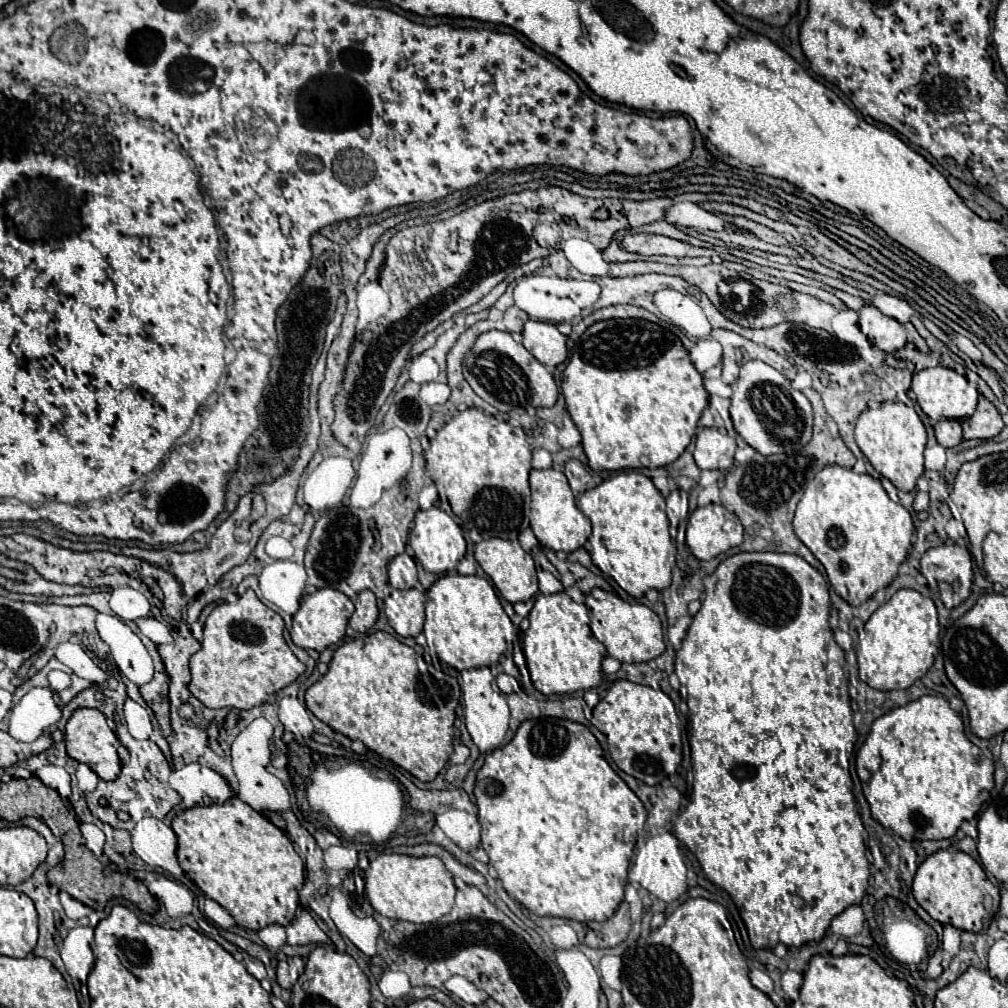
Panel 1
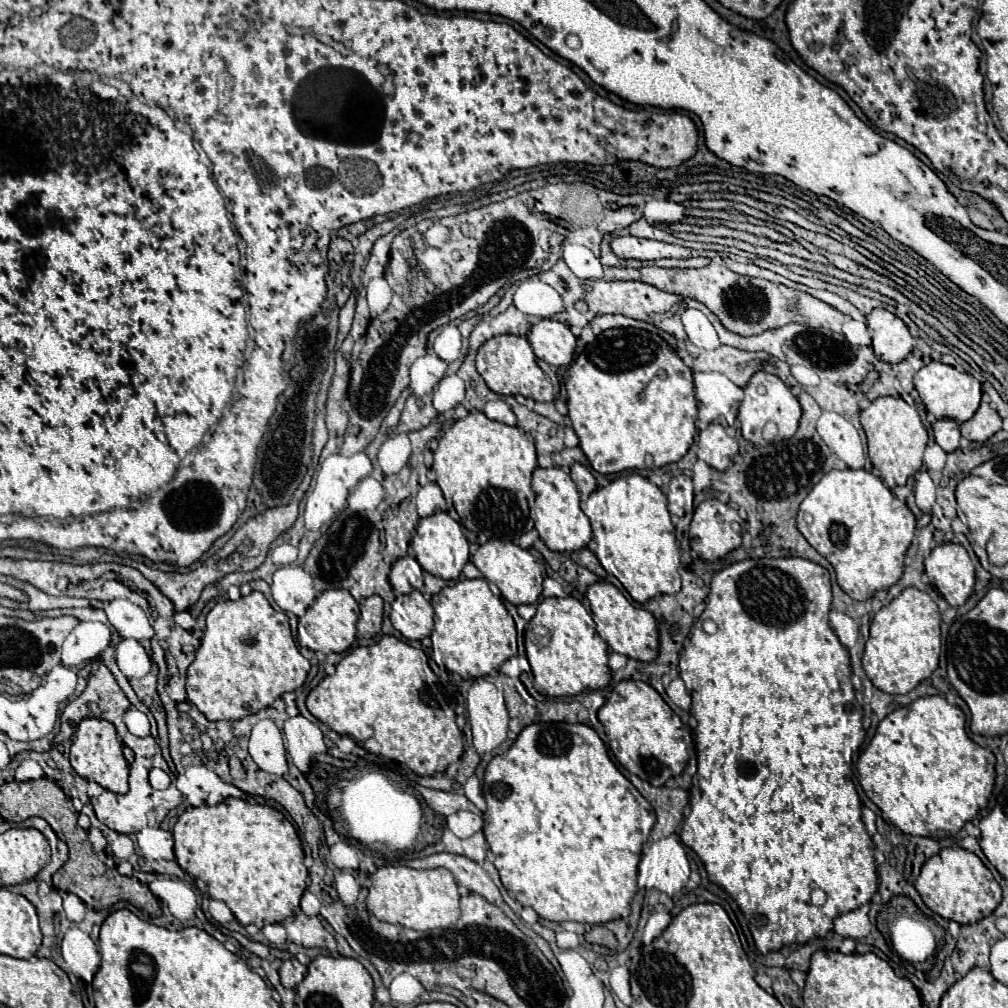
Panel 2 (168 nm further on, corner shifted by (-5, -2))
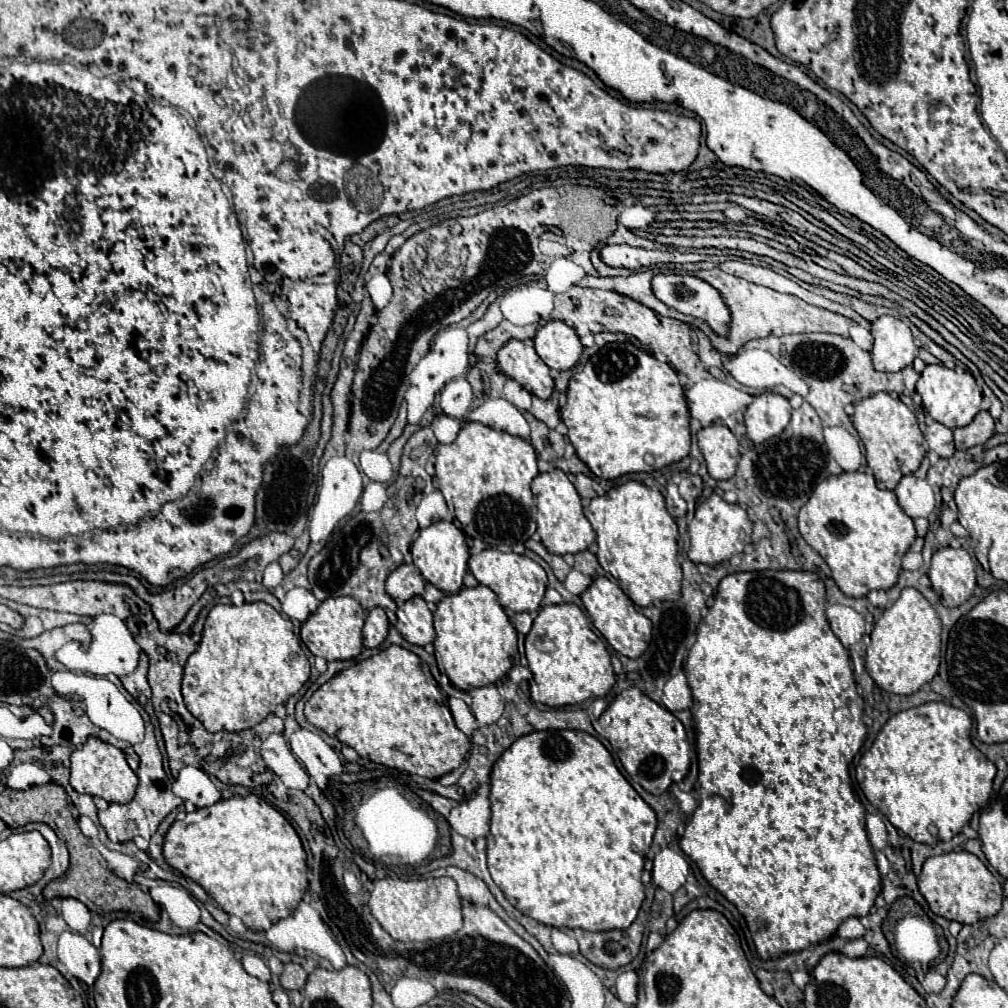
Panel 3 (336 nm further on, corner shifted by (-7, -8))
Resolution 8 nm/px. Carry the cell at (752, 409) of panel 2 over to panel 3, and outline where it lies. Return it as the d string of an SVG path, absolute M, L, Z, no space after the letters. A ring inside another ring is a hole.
M768 392L756 396L744 414L748 438L754 444L760 444L780 434L780 430L784 430L790 422L790 412L792 412L790 402L780 394Z

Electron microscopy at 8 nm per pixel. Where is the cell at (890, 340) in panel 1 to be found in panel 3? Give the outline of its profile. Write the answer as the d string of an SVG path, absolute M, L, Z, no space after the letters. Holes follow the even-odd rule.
M880 316L874 320L872 336L872 362L876 370L900 372L918 356L918 346L914 344L910 328L894 316Z

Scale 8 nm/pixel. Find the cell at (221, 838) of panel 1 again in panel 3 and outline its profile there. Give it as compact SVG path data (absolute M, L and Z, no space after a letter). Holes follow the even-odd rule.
M256 794L232 796L218 800L212 806L184 814L166 832L162 854L172 868L198 882L222 906L224 912L242 918L248 928L260 932L268 930L280 918L292 914L308 888L306 852L302 848L300 836L282 812Z

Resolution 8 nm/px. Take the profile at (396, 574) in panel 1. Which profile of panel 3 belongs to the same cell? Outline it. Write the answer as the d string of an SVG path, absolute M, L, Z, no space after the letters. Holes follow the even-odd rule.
M402 564L398 566L386 580L386 592L392 596L392 600L402 606L414 596L420 596L424 592L424 578L416 570L416 566Z

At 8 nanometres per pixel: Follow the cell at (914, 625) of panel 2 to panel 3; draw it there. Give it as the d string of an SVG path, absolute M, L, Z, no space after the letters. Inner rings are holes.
M904 588L900 598L882 612L872 630L872 644L866 650L866 670L872 680L892 694L914 694L932 682L940 664L942 624L928 606L928 600L916 588Z

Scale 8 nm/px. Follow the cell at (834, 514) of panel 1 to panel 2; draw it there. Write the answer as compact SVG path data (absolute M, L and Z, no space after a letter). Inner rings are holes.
M852 468L830 470L824 474L824 478L800 504L796 522L808 544L834 566L838 586L854 600L868 600L874 596L874 592L886 590L898 582L904 572L904 554L910 548L916 530L916 518L906 502L898 500L872 472Z

